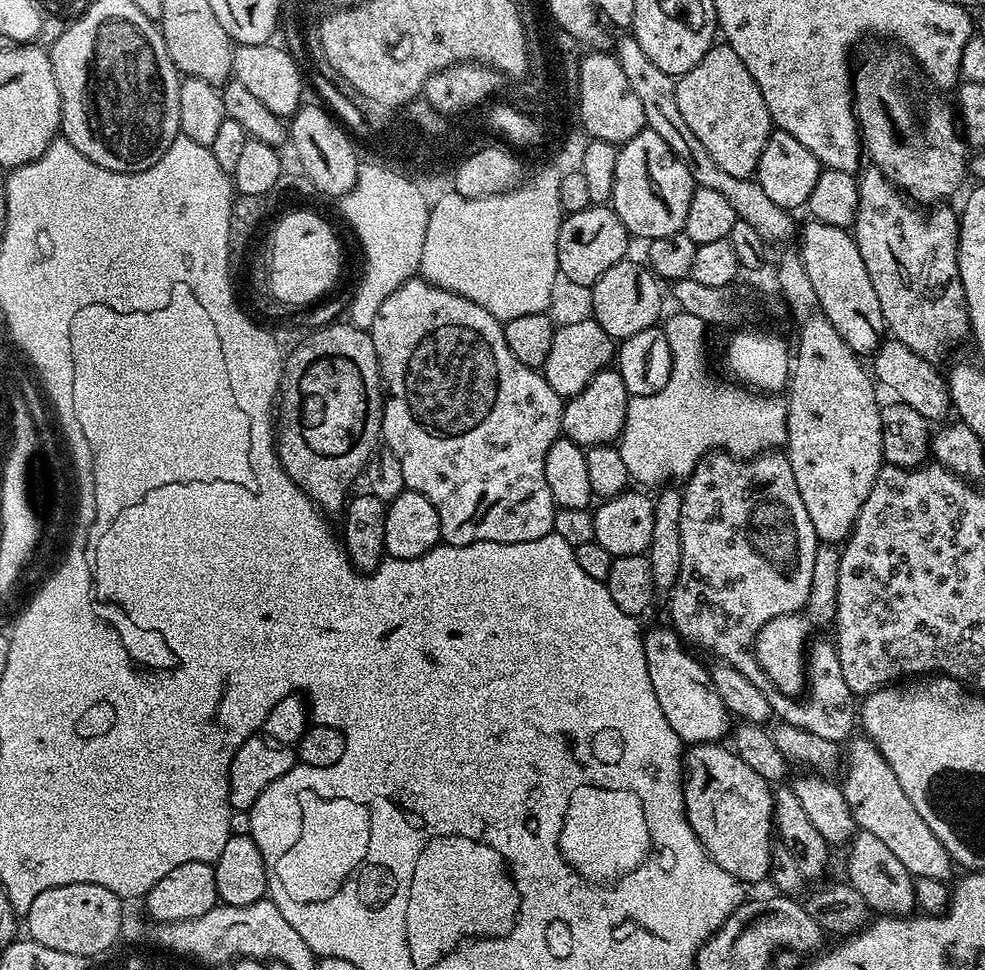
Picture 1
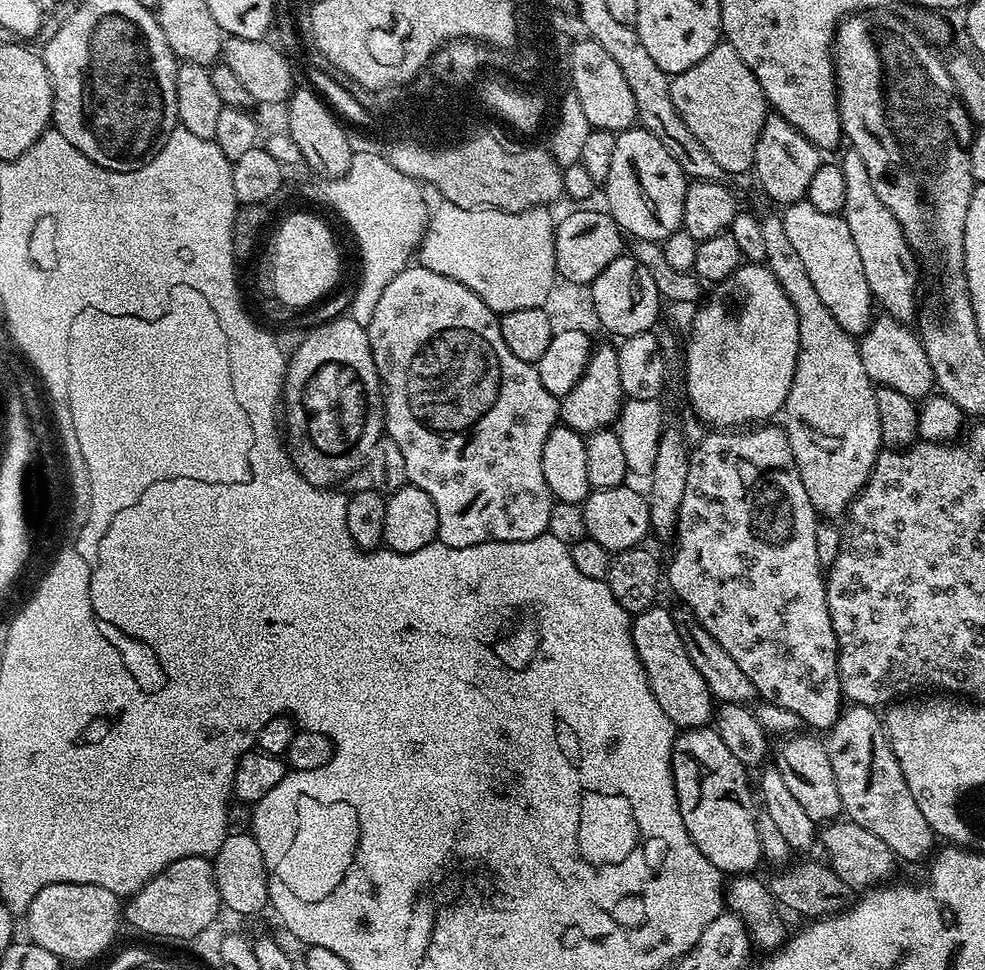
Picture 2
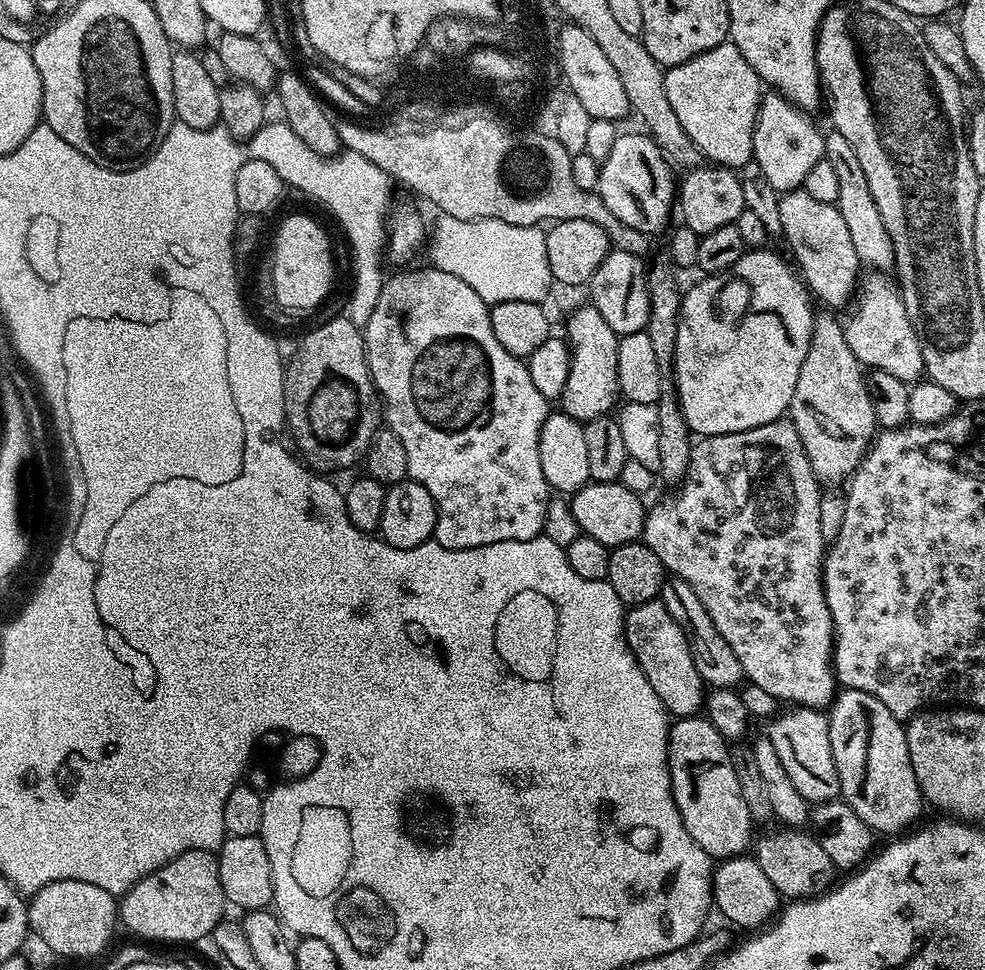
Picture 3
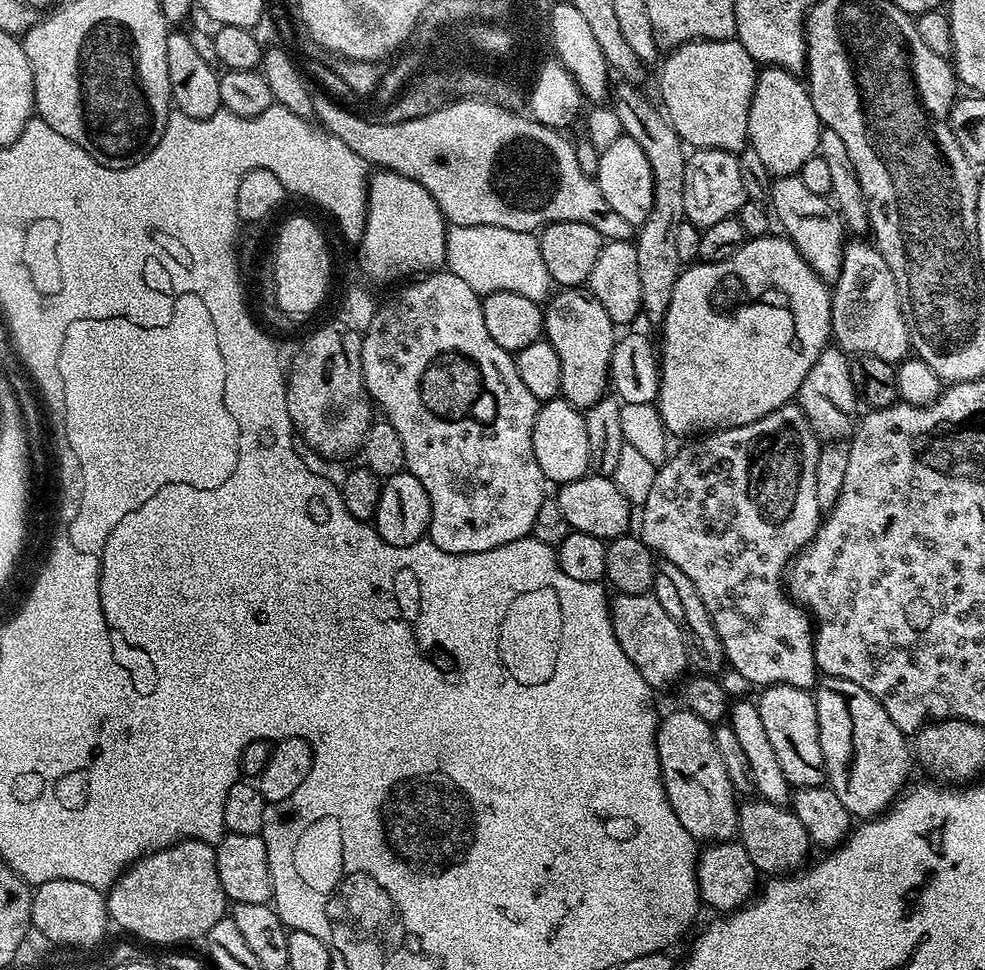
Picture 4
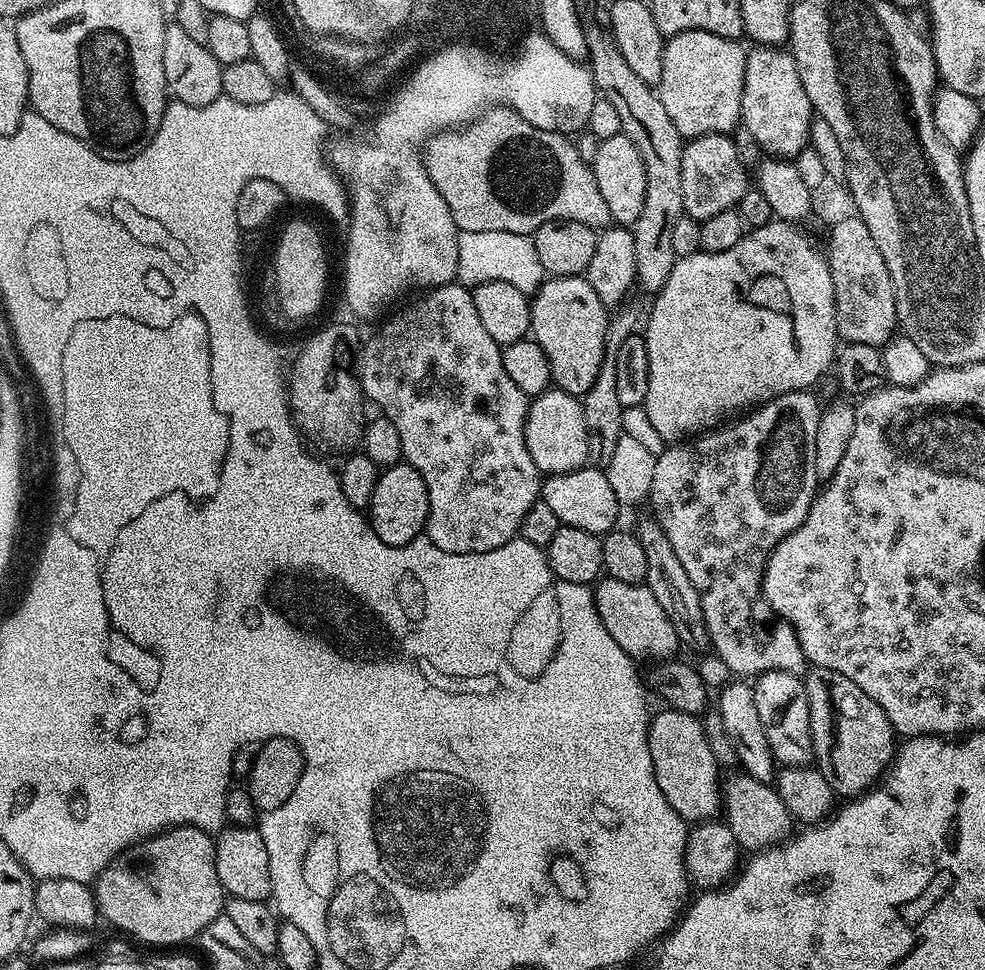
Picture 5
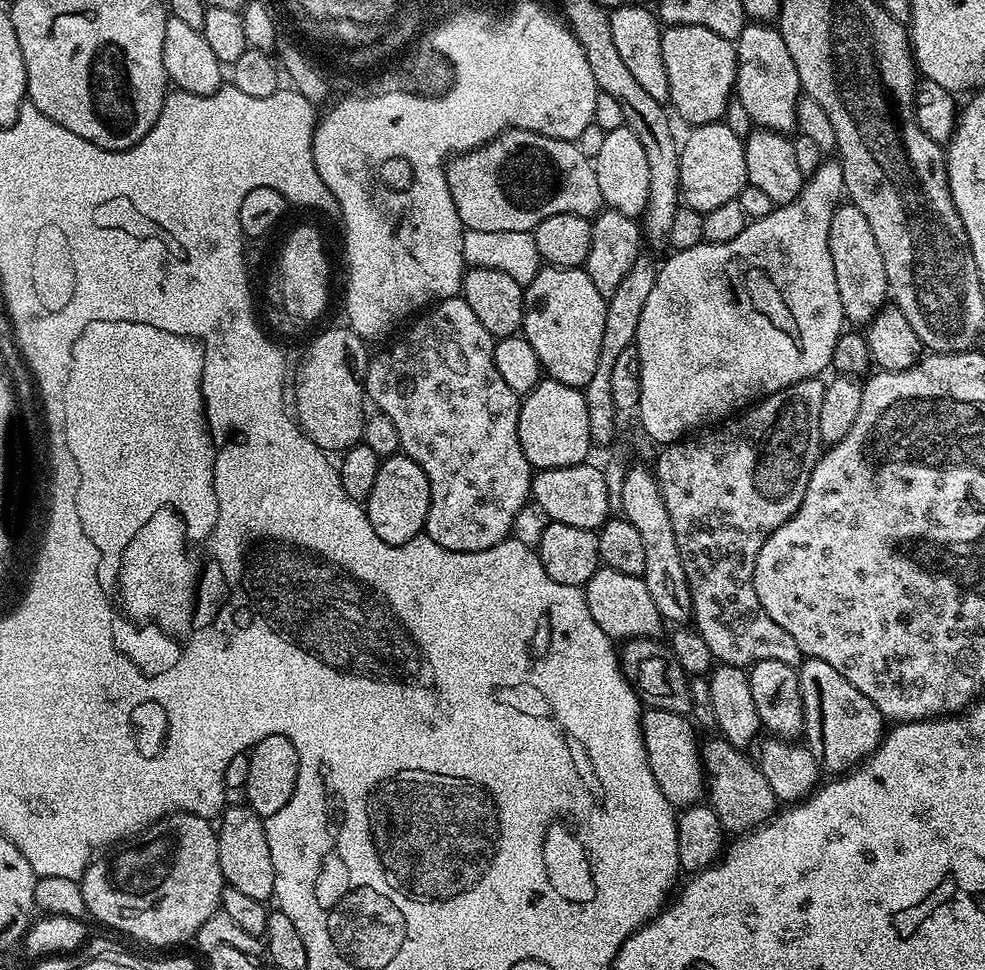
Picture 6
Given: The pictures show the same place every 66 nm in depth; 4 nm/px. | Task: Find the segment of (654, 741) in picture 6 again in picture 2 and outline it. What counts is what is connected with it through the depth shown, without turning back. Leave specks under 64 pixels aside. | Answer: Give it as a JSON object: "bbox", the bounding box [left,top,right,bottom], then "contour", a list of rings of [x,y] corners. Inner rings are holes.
{"bbox":[672,727,762,874],"contour":[[[715,727],[685,728],[677,735],[672,747],[672,773],[678,810],[694,846],[721,874],[755,873],[762,864],[762,853],[757,813],[748,805],[754,800],[753,785],[748,785],[750,772],[726,750],[726,742],[718,738]]]}

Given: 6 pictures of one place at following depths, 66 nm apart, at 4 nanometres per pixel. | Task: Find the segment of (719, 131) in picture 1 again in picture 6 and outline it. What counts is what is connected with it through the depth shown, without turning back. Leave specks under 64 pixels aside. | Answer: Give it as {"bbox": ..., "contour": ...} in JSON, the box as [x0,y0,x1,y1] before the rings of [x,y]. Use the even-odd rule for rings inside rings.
{"bbox":[661,24,736,125],"contour":[[[674,24],[661,31],[662,62],[666,62],[666,78],[670,82],[668,100],[676,112],[685,120],[685,125],[715,124],[723,121],[729,100],[733,99],[736,87],[736,45],[733,41],[706,30],[706,26],[682,26]]]}

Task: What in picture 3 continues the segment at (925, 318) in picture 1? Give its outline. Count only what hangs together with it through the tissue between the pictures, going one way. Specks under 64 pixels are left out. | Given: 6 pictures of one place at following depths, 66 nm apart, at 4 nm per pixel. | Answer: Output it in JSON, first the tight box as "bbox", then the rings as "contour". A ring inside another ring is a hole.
{"bbox":[824,130,896,270],"contour":[[[834,130],[829,131],[824,138],[824,159],[830,162],[830,167],[834,169],[838,178],[836,209],[846,221],[861,265],[872,270],[891,269],[896,263],[894,246],[890,242],[890,234],[886,234],[886,226],[882,226],[882,214],[878,214],[878,206],[874,206],[874,194],[870,194],[870,186],[866,186],[866,174],[862,174],[862,166],[854,155],[850,142],[846,142],[842,134]]]}

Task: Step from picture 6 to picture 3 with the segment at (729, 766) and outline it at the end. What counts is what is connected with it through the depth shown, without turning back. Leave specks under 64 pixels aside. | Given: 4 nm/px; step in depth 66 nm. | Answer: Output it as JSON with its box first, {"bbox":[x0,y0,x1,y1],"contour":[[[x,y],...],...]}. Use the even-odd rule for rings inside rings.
{"bbox":[754,826,838,901],"contour":[[[780,826],[777,829],[777,832],[768,832],[757,840],[755,837],[754,840],[754,858],[758,866],[762,866],[766,878],[774,882],[774,890],[779,892],[781,897],[794,901],[815,898],[833,887],[838,869],[832,865],[830,857],[826,850],[822,850],[815,835],[808,830],[787,826]]]}

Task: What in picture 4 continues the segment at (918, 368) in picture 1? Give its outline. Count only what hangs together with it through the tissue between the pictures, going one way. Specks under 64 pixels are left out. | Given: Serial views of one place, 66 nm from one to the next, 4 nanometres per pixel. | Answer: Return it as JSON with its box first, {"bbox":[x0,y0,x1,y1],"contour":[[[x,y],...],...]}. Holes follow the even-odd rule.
{"bbox":[830,238,910,366],"contour":[[[852,238],[845,243],[842,270],[830,288],[831,339],[845,353],[874,354],[874,358],[882,358],[882,362],[895,366],[910,356],[908,331],[902,318],[902,302],[898,298],[898,282],[894,282],[894,274],[890,274],[890,266],[886,266],[886,258],[882,258],[875,243],[865,240]]]}

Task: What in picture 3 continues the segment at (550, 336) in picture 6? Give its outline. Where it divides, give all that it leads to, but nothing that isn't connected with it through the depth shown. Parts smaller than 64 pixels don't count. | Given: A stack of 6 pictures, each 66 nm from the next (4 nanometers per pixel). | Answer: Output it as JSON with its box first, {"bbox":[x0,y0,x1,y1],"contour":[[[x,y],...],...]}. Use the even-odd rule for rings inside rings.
{"bbox":[559,302,621,422],"contour":[[[584,302],[581,308],[572,312],[568,320],[566,343],[572,353],[570,370],[566,386],[562,386],[559,407],[569,416],[581,422],[587,422],[599,416],[609,415],[617,407],[616,400],[621,399],[618,382],[618,346],[620,337],[598,314],[591,302]]]}

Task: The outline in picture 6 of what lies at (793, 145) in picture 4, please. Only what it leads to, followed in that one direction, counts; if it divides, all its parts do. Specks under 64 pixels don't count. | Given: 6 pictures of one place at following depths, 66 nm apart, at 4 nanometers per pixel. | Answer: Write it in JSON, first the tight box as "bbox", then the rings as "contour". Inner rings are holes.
{"bbox":[735,22,802,133],"contour":[[[768,22],[745,23],[736,45],[735,99],[746,106],[753,125],[768,128],[772,132],[791,133],[796,128],[796,107],[802,95],[798,70],[786,42],[782,42],[779,27]]]}

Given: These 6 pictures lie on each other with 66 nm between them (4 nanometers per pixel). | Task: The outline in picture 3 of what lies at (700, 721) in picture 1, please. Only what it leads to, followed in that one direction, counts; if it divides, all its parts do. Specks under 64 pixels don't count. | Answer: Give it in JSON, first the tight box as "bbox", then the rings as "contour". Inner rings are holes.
{"bbox":[624,598,706,717],"contour":[[[659,598],[631,605],[625,611],[624,637],[638,666],[642,666],[642,674],[646,674],[646,682],[654,686],[654,694],[658,694],[669,717],[697,715],[704,703],[706,685],[694,667],[694,658],[690,658],[690,646],[686,634],[682,634],[682,626],[670,618]]]}

